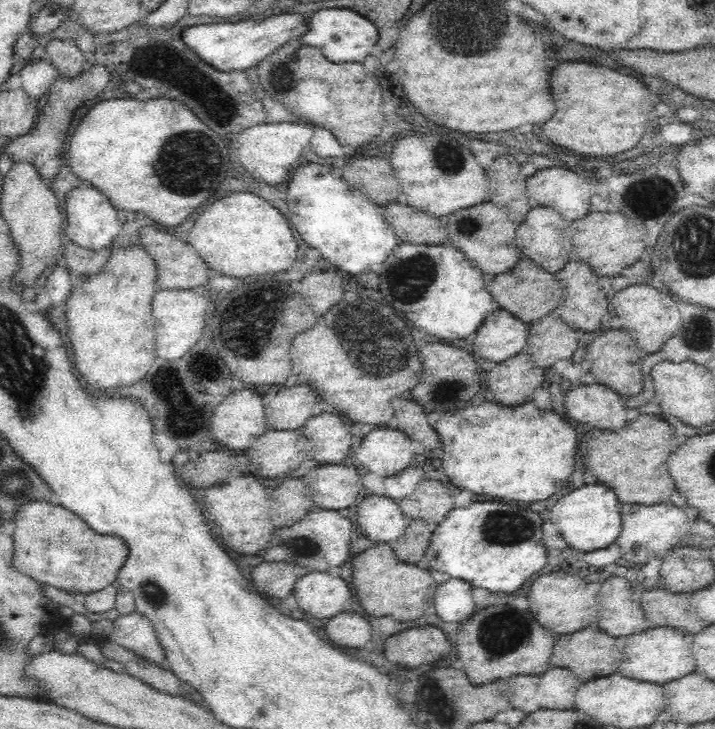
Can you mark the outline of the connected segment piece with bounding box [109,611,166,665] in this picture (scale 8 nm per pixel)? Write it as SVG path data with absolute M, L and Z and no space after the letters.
M138 611L119 616L113 621L113 632L109 641L113 641L148 662L166 665L165 652L159 643L152 623Z

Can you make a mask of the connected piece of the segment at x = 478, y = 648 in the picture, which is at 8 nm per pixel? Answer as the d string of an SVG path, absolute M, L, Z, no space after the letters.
M490 606L480 612L477 610L476 614L467 620L468 622L458 632L456 648L458 648L458 658L464 664L464 672L468 674L473 685L486 684L497 679L503 683L510 676L516 675L530 676L530 674L534 674L540 676L551 667L549 660L552 656L556 634L550 632L548 628L542 628L542 624L536 622L536 618L532 616L530 610L520 612L520 610L514 610L508 606Z

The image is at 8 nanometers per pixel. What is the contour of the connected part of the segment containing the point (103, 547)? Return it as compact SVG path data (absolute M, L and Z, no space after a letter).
M30 500L16 510L13 533L13 567L34 580L66 592L90 594L104 590L118 578L129 556L128 545L119 536L101 535L62 505Z

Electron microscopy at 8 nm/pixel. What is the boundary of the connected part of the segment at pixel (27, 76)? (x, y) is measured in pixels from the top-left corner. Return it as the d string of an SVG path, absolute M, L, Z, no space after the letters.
M45 58L28 61L28 64L21 69L20 74L22 88L34 100L39 99L44 94L49 94L52 80L59 77L58 71Z

